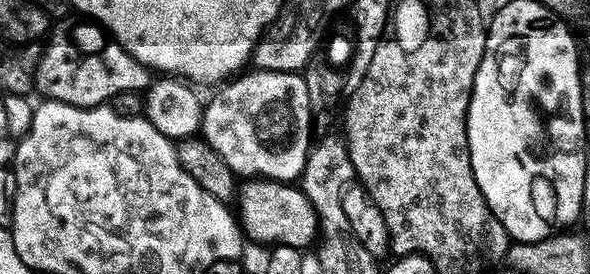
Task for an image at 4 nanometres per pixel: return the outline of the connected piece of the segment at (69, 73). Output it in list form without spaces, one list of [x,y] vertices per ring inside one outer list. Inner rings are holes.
[[[59,26],[50,35],[51,43],[43,46],[43,55],[39,58],[37,72],[35,73],[35,90],[43,93],[44,99],[53,102],[64,102],[65,104],[73,104],[74,106],[102,106],[110,103],[113,96],[117,96],[117,92],[125,92],[126,90],[146,91],[147,87],[153,81],[152,71],[139,63],[132,54],[118,44],[104,45],[99,54],[85,54],[78,50],[77,44],[74,43],[72,35],[69,33],[68,27]]]

